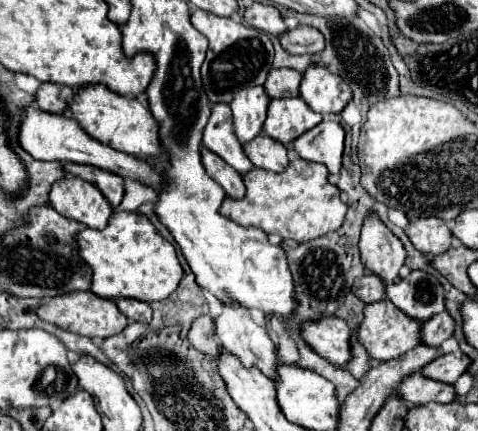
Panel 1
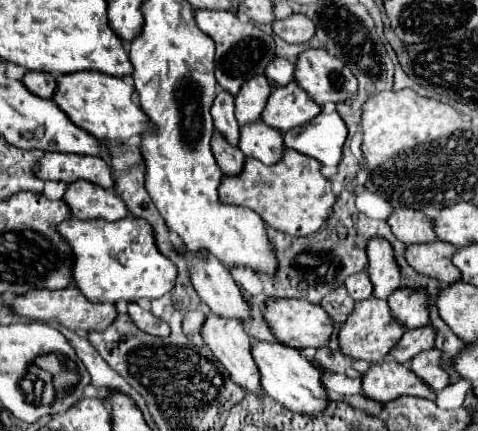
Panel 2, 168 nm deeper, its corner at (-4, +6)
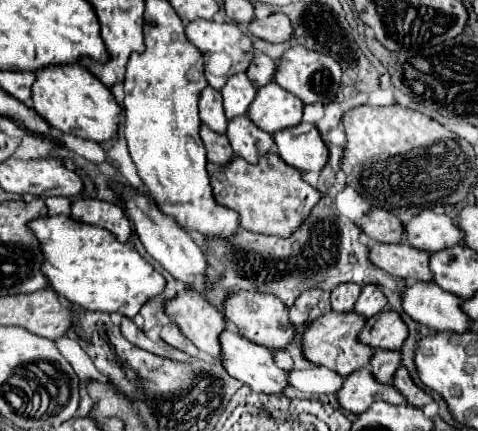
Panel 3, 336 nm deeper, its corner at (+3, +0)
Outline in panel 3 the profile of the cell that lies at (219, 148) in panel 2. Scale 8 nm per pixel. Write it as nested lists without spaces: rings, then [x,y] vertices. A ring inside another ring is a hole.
[[[202,125],[200,129],[200,137],[206,145],[208,151],[208,161],[216,163],[216,165],[228,165],[234,157],[234,151],[226,139],[226,135],[218,135],[212,129],[208,129],[206,125]]]

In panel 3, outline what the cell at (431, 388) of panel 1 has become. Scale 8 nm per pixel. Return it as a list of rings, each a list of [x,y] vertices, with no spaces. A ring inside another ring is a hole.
[[[360,369],[348,375],[342,389],[338,391],[338,401],[342,409],[354,415],[364,413],[376,399],[384,399],[386,403],[394,405],[406,403],[406,397],[394,385],[378,383],[370,369]]]

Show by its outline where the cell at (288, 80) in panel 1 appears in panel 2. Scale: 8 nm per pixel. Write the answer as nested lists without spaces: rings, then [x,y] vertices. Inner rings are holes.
[[[277,57],[271,61],[271,65],[267,65],[265,77],[271,81],[271,85],[281,87],[281,85],[287,85],[289,81],[293,81],[293,71],[295,71],[295,67],[287,59]]]

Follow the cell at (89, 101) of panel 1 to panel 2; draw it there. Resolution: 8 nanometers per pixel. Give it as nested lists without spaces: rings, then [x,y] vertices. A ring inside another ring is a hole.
[[[87,71],[57,77],[53,101],[77,127],[91,133],[99,141],[126,140],[133,135],[141,135],[153,127],[151,123],[147,123],[149,119],[145,117],[141,107],[131,101],[131,87],[123,83],[119,77]]]

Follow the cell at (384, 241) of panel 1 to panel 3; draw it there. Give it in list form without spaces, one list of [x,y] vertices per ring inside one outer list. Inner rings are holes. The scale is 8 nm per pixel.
[[[368,283],[368,285],[362,287],[362,293],[360,293],[358,301],[356,301],[354,311],[360,313],[360,315],[364,315],[364,317],[372,317],[372,315],[376,315],[380,309],[384,309],[386,303],[388,303],[388,301],[386,301],[384,293],[380,291],[380,287],[374,285],[374,283]]]

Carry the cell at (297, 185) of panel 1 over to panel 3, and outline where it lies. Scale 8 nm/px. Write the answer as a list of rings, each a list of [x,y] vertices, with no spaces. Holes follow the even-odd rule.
[[[274,151],[264,155],[256,165],[240,157],[234,157],[228,165],[208,163],[208,175],[216,203],[234,209],[240,215],[240,225],[254,233],[290,237],[302,227],[312,207],[320,201],[320,191],[308,185],[302,173],[284,163]]]

